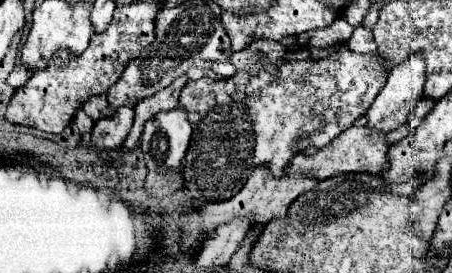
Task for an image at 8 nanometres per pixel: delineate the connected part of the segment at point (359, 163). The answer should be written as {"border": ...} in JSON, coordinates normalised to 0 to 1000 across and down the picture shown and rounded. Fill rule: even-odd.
{"border":[[[779,462],[761,476],[748,505],[739,505],[726,535],[699,549],[690,571],[655,564],[646,593],[637,601],[637,630],[668,630],[677,645],[695,645],[704,659],[730,652],[739,637],[765,637],[765,630],[845,630],[858,608],[858,527],[854,527],[854,484],[819,469],[819,462]]]}

